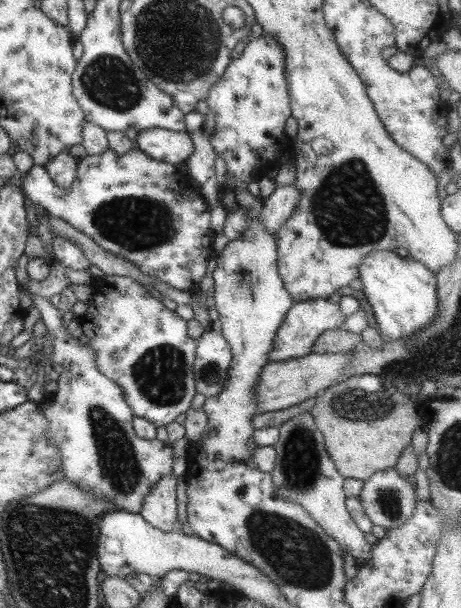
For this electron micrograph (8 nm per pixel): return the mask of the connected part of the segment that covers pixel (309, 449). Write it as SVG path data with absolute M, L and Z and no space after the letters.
M303 412L283 422L278 428L278 440L272 447L276 456L270 476L276 491L284 499L303 507L323 532L343 548L343 552L351 553L357 566L363 564L369 558L371 546L364 540L364 534L347 512L346 496L342 489L344 477L335 471L333 462L325 450L323 436L317 430L312 415Z

